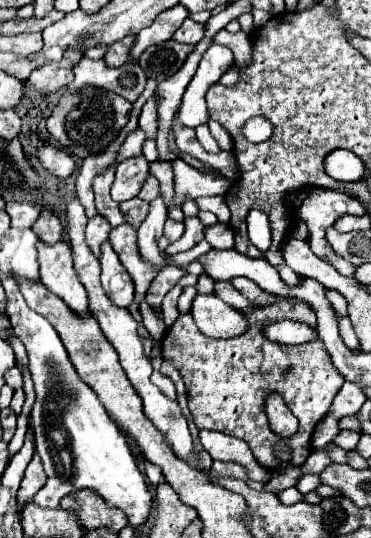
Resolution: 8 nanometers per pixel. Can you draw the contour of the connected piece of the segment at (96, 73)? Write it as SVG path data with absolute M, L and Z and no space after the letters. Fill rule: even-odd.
M83 56L75 64L75 80L65 90L77 92L83 86L97 86L117 92L129 102L135 102L143 92L145 82L145 72L137 62L127 62L119 68L109 68L103 60L91 60Z

